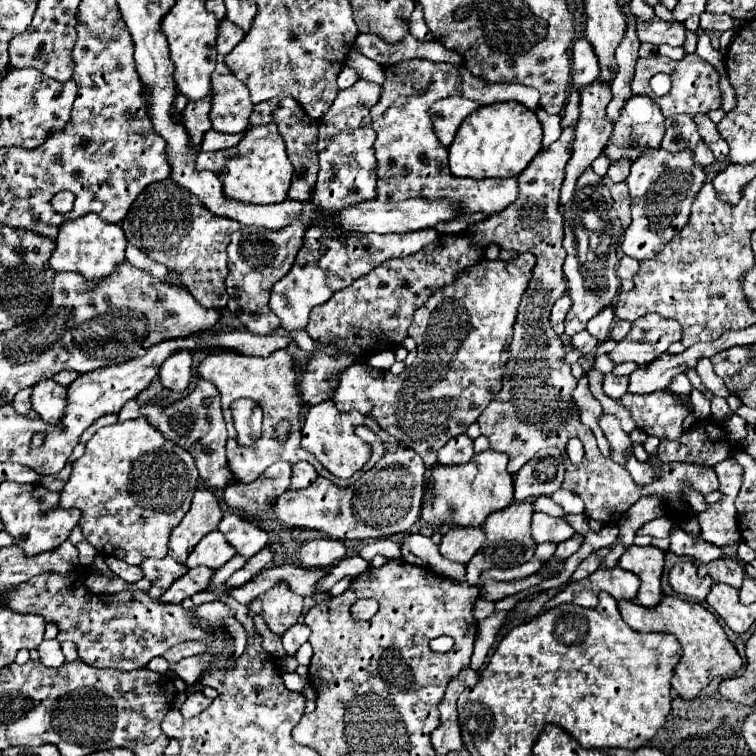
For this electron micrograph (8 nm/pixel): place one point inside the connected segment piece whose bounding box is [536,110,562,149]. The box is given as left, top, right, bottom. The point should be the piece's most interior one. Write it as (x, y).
(552, 130)

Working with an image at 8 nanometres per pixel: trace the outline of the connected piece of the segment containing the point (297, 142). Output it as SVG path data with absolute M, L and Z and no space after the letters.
M285 97L282 100L268 100L262 104L256 104L252 114L250 114L250 126L258 124L268 124L276 122L278 130L286 142L288 158L294 166L294 176L292 176L292 186L288 198L294 200L310 200L310 194L314 194L314 178L318 174L318 152L316 152L316 140L318 140L318 126L314 120L310 120L304 109L300 108L294 98Z

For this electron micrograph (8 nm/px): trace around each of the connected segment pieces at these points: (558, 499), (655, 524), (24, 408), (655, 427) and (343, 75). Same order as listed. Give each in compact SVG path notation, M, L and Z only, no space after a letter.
M564 488L556 490L552 494L552 500L556 504L560 504L564 508L564 512L568 512L568 514L582 514L584 512L584 502L574 492L568 492Z
M662 516L662 518L652 520L644 528L640 528L638 534L648 534L648 536L654 536L654 538L662 538L662 536L670 536L670 530L672 530L670 518L668 516Z
M26 388L26 390L20 390L20 392L18 392L18 396L14 396L12 406L16 408L16 412L20 412L20 414L28 414L28 412L32 410L30 394L32 394L32 388Z
M666 390L646 396L624 394L620 402L632 412L634 422L642 432L660 440L678 440L684 432L682 422L692 410L692 404L686 406L684 402L682 406L682 402Z
M346 66L346 68L340 72L340 76L338 76L338 88L340 88L340 90L346 90L346 88L350 88L352 84L356 84L356 80L358 80L356 70L352 70L352 68Z

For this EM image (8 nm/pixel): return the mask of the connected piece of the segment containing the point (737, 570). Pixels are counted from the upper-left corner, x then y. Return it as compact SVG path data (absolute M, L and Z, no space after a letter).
M720 558L710 564L698 564L698 574L700 576L710 576L714 582L722 582L728 586L736 586L740 590L742 580L744 580L744 568L738 560L732 558Z

